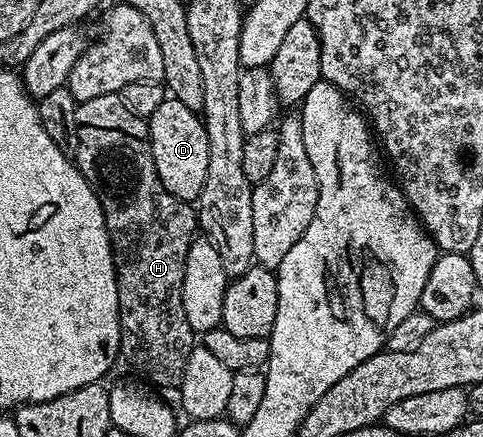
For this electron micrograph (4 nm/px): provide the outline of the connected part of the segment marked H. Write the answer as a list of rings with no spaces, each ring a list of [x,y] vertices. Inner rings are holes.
[[[120,95],[80,101],[71,120],[75,125],[76,144],[78,140],[75,163],[99,198],[109,231],[109,244],[113,247],[122,330],[120,355],[124,359],[126,356],[134,368],[132,371],[150,385],[158,389],[180,385],[187,358],[195,347],[195,334],[187,322],[187,314],[183,314],[183,266],[187,250],[199,228],[194,205],[163,190],[163,182],[159,182],[155,158],[151,154],[146,117],[131,114],[131,110],[123,106]]]

